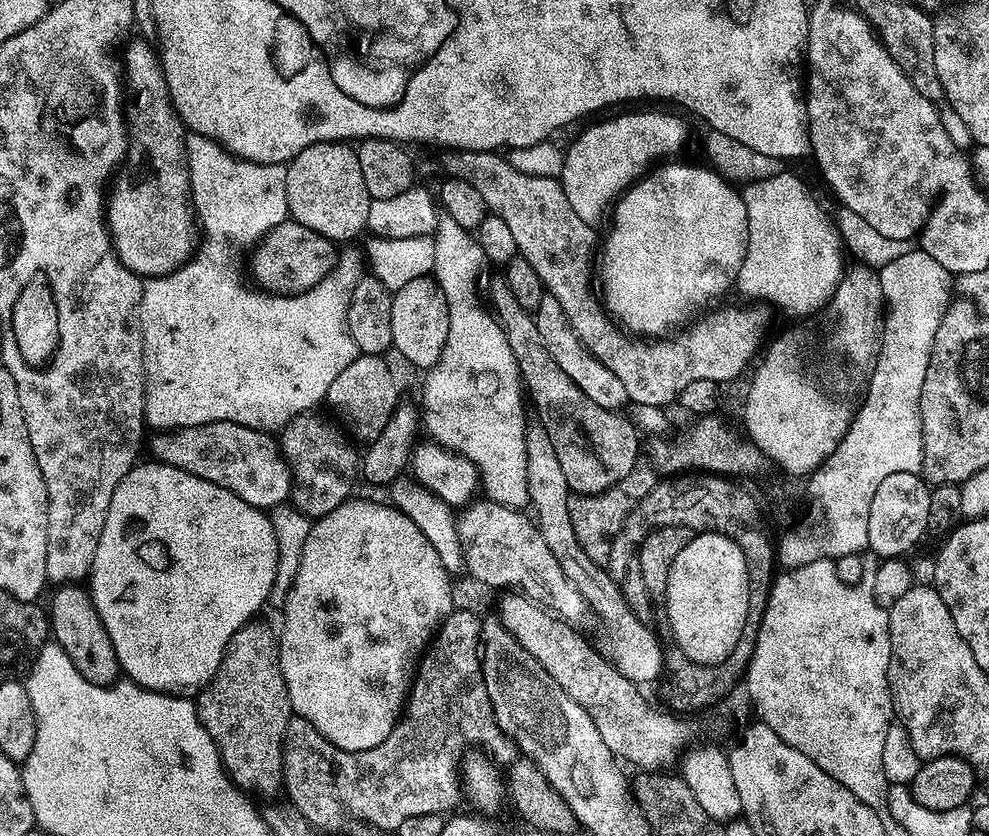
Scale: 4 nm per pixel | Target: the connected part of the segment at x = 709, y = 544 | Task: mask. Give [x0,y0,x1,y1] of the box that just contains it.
[664,532,747,666]

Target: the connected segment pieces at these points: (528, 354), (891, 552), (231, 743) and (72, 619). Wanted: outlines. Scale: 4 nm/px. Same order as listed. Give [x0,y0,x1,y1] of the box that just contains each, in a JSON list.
[[490,274,642,494],[865,471,930,559],[195,622,293,790],[50,586,121,688]]

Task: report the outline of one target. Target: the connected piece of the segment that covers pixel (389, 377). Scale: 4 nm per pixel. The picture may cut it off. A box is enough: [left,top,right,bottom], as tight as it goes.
[326,355,400,442]

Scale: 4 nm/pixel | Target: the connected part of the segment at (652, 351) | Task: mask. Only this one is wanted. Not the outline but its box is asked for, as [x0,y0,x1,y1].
[443,150,768,409]

